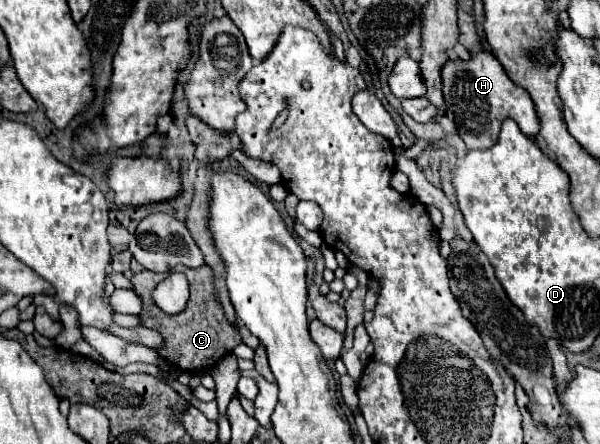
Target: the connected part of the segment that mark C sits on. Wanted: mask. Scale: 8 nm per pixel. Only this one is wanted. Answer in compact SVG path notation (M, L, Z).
M202 265L198 269L184 269L184 275L188 277L188 283L190 283L190 299L188 299L186 309L178 315L164 313L152 299L152 291L166 275L152 273L152 271L140 271L130 279L130 283L136 295L140 295L142 299L142 313L138 315L138 319L142 321L144 327L158 331L164 339L162 347L158 347L156 353L174 369L188 371L188 373L200 373L200 371L208 371L216 367L226 353L230 353L238 343L242 343L242 339L240 339L240 333L224 319L224 311L218 299L214 297L210 267Z

